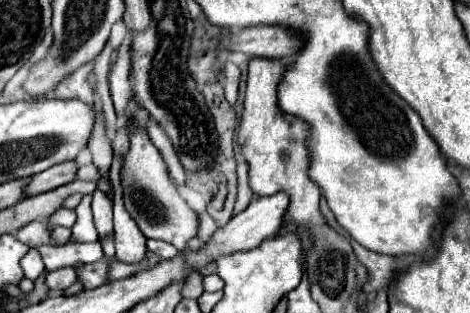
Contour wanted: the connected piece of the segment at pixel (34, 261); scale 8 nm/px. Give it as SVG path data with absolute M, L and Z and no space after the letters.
M30 250L30 254L26 254L20 264L26 278L38 278L44 272L44 262L36 250Z

